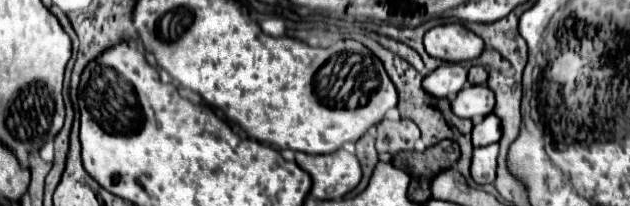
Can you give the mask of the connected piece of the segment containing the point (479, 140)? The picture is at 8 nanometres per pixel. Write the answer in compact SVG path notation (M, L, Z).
M487 114L479 124L473 126L471 140L473 140L473 146L477 148L499 142L499 138L501 138L501 122L497 120L495 114Z

